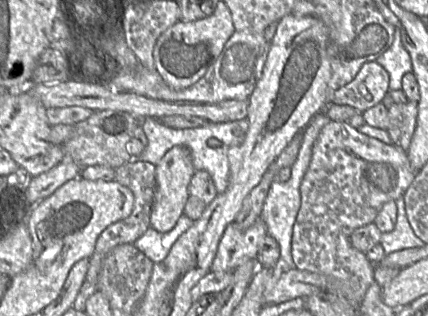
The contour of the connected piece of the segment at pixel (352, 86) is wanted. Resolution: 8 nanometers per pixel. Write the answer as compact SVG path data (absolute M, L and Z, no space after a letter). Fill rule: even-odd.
M375 60L363 64L351 82L337 89L331 103L348 105L362 113L382 102L388 91L389 73Z

